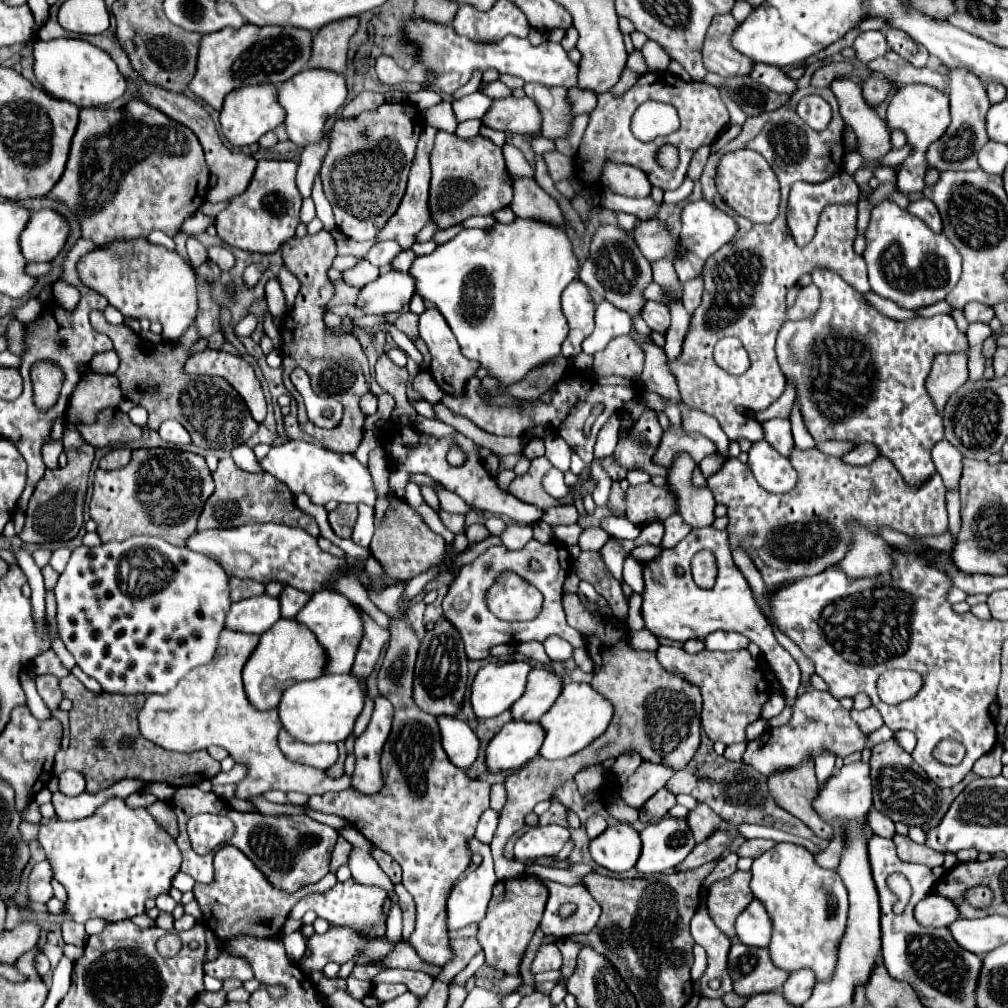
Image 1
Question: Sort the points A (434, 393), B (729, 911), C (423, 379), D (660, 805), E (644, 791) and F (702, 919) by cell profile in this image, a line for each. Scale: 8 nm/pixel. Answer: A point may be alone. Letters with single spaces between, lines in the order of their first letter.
A C
B
D
E
F

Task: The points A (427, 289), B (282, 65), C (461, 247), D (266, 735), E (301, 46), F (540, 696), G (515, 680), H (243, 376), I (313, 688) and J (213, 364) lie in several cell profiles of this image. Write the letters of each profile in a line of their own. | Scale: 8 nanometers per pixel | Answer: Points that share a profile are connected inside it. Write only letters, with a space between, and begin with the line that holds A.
A C
B E
D
F
G
H J
I

